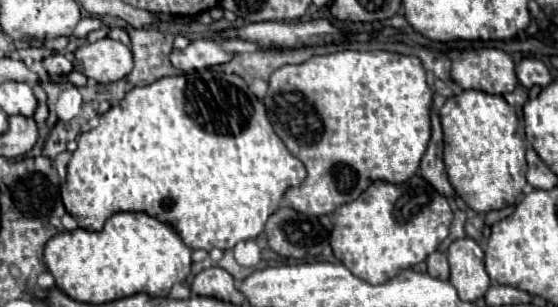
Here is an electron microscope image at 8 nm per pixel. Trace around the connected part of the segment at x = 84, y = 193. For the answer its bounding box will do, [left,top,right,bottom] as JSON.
[60,69,307,251]

